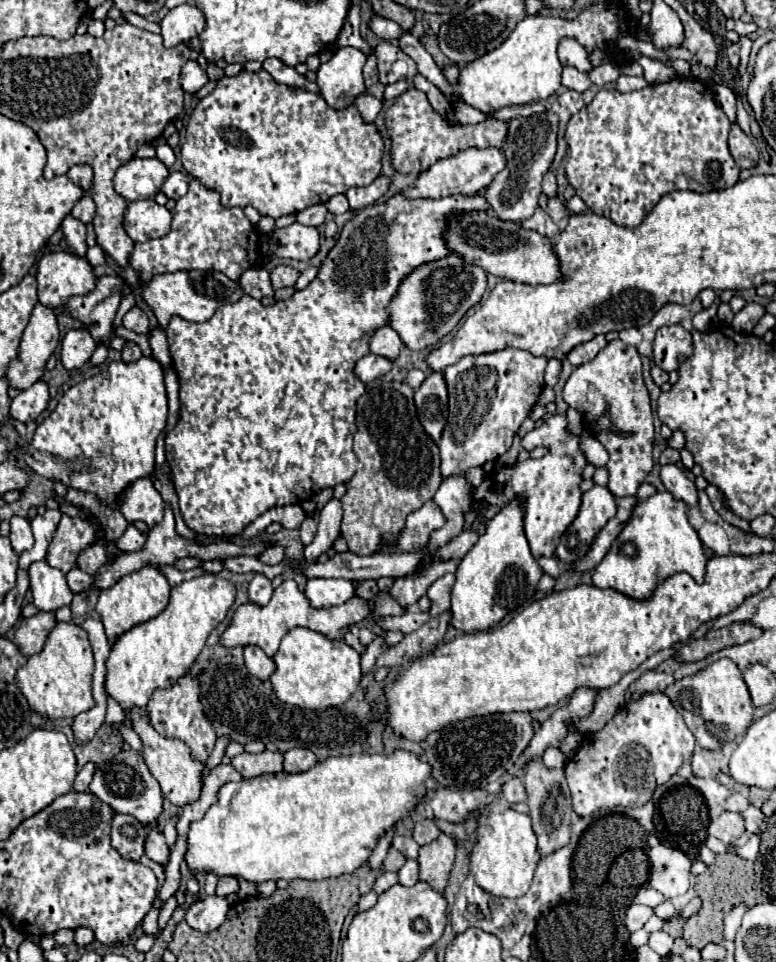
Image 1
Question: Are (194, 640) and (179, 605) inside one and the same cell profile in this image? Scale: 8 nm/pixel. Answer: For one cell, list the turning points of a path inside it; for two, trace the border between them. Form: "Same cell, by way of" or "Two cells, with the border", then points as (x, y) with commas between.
Same cell, by way of (190, 623)

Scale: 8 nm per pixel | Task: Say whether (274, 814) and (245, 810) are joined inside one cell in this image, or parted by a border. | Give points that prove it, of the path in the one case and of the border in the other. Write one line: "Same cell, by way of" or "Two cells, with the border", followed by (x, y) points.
Same cell, by way of (259, 804)

